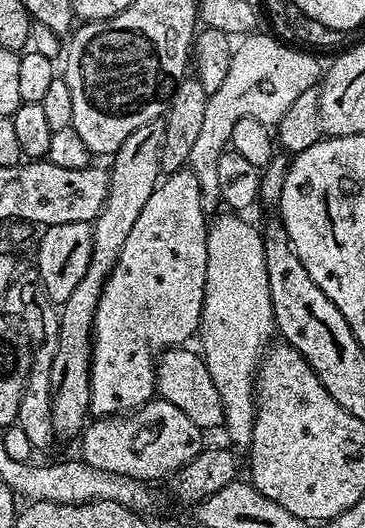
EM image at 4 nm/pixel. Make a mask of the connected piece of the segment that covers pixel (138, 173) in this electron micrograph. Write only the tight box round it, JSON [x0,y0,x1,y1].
[51,118,165,436]

